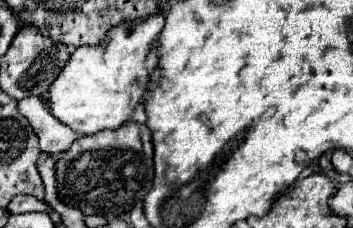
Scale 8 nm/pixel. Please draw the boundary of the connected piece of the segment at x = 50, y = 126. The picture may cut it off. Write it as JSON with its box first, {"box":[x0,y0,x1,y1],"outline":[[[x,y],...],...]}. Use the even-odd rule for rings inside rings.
{"box":[18,97,76,155],"outline":[[[26,97],[24,101],[18,103],[18,109],[28,117],[32,129],[36,131],[40,139],[40,149],[48,155],[60,155],[64,149],[76,141],[76,131],[72,131],[68,125],[60,123],[50,109],[42,103],[40,97]]]}

